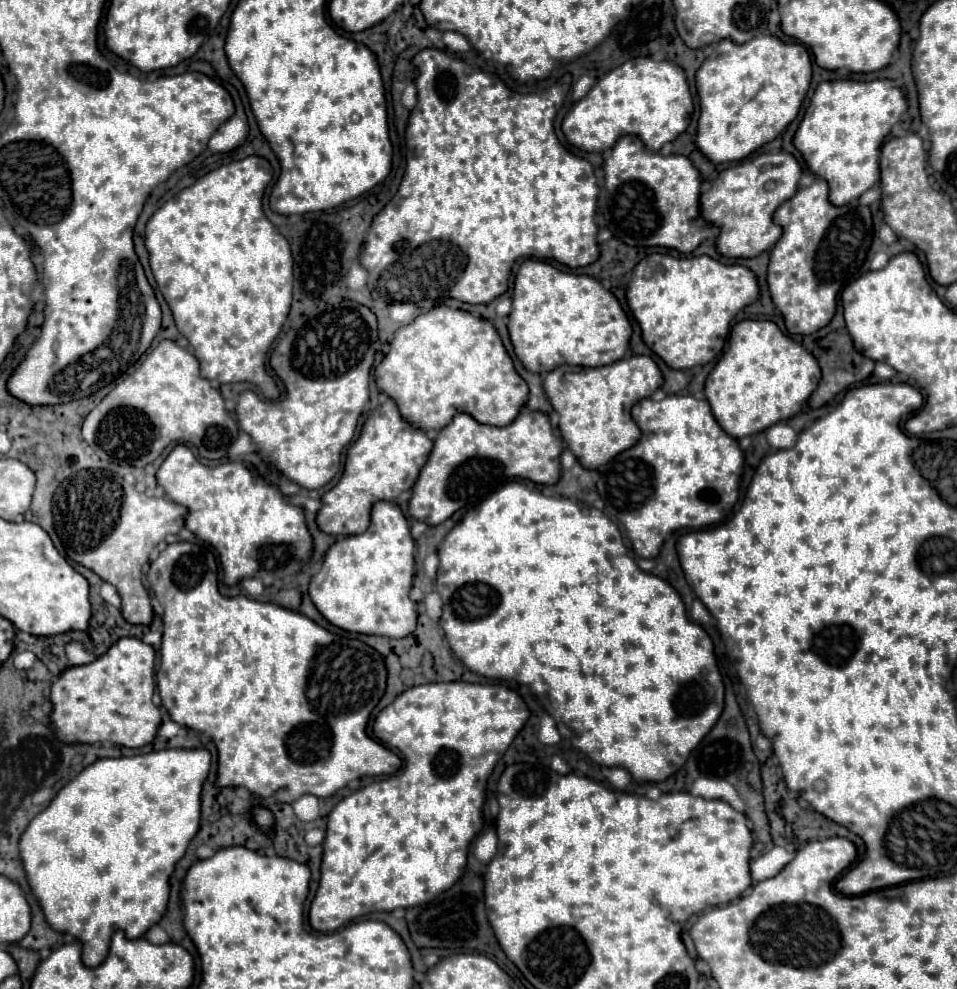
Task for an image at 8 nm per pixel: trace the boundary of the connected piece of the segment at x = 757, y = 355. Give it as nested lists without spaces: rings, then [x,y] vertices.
[[[742,320],[730,332],[730,344],[706,378],[706,398],[714,418],[732,438],[744,438],[788,420],[802,410],[820,382],[816,358],[788,338],[772,320]]]

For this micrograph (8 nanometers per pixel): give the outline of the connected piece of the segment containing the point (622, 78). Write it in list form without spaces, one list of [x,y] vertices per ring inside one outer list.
[[[638,56],[638,58],[624,62],[622,66],[614,68],[606,76],[602,76],[594,84],[594,88],[588,92],[588,96],[584,96],[580,102],[576,102],[576,106],[564,118],[562,130],[570,144],[574,144],[586,152],[606,152],[616,144],[618,138],[622,138],[626,134],[638,134],[642,138],[642,142],[646,144],[646,148],[660,150],[666,142],[672,142],[680,132],[686,130],[692,112],[694,112],[694,102],[692,102],[692,94],[688,90],[688,80],[686,80],[684,70],[678,64],[668,62],[668,60],[656,62],[652,58]]]

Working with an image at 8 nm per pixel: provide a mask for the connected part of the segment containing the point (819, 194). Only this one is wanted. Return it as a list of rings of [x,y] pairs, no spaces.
[[[818,178],[814,184],[800,188],[790,200],[786,200],[774,214],[774,222],[784,228],[782,238],[774,246],[768,264],[768,288],[772,302],[784,314],[784,322],[790,334],[814,334],[824,328],[834,312],[840,290],[856,280],[866,262],[870,244],[872,244],[872,212],[868,206],[858,204],[856,200],[844,206],[834,206],[828,200],[828,184]]]

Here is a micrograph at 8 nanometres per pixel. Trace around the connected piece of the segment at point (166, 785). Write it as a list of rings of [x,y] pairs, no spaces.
[[[168,748],[168,750],[158,750],[158,752],[148,752],[148,754],[136,754],[136,756],[122,756],[122,758],[100,758],[88,768],[84,768],[74,780],[70,780],[58,794],[56,798],[48,804],[46,810],[42,810],[26,828],[26,832],[20,838],[20,856],[24,862],[24,870],[28,876],[28,884],[38,898],[46,920],[50,926],[58,932],[70,932],[82,942],[82,960],[86,966],[98,966],[110,948],[110,938],[116,930],[126,930],[132,926],[132,938],[142,938],[150,926],[160,922],[160,918],[166,914],[168,906],[168,896],[170,896],[170,876],[174,872],[176,862],[186,854],[188,844],[200,830],[200,794],[202,794],[202,784],[208,776],[210,770],[210,752],[208,750],[198,750],[198,748]]]

